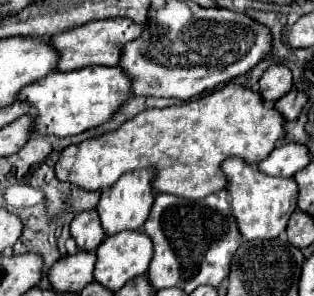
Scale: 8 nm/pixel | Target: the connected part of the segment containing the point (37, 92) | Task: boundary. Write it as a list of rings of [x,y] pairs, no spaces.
[[[97,65],[69,73],[51,73],[49,77],[27,85],[19,95],[19,101],[29,101],[35,107],[31,111],[35,115],[35,133],[69,137],[107,123],[131,97],[131,77],[127,77],[125,69]]]

